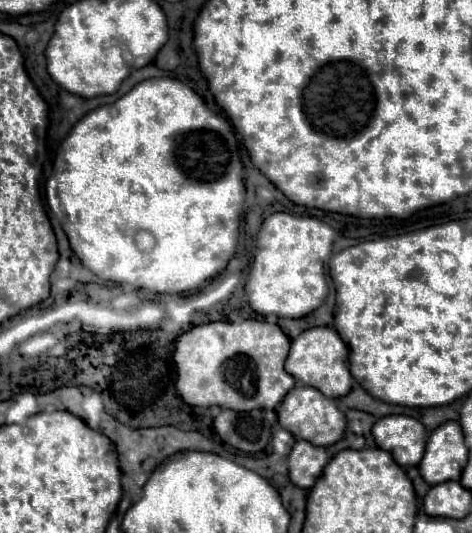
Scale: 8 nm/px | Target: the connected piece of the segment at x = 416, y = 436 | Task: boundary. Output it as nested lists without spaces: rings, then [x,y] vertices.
[[[388,415],[374,423],[372,435],[380,449],[392,453],[402,467],[418,465],[426,447],[424,425],[408,415]]]

